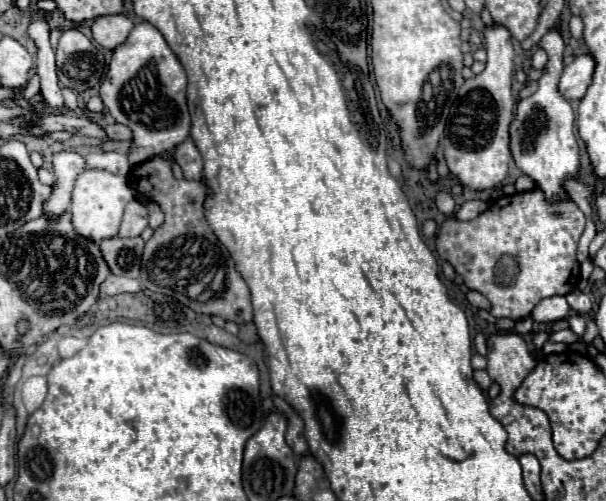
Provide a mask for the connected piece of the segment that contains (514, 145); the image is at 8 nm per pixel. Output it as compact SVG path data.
M556 23L538 43L548 53L548 63L544 75L538 79L538 91L528 99L518 101L516 119L510 125L510 149L512 157L542 191L548 199L568 199L566 191L562 189L564 179L572 179L578 173L580 159L578 159L578 141L574 135L574 111L568 99L558 91L558 81L564 69L564 35L560 23Z

